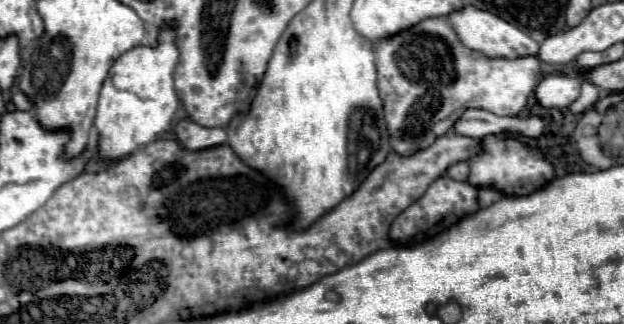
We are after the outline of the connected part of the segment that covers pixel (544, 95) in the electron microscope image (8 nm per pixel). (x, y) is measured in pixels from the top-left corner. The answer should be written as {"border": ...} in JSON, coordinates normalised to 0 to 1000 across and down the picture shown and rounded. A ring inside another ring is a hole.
{"border":[[[877,231],[857,293],[870,330],[912,330],[931,281],[931,244],[909,244],[909,231]]]}

